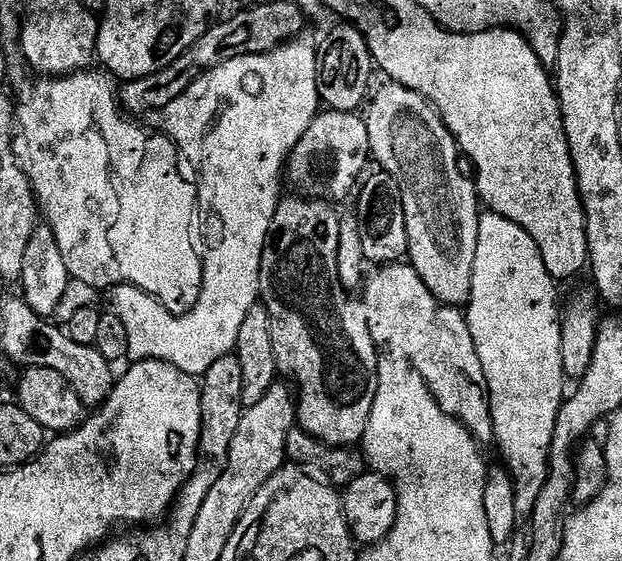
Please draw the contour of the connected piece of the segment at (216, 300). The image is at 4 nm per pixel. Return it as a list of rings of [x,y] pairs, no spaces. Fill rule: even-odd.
[[[298,37],[262,55],[240,55],[231,61],[223,61],[198,75],[183,94],[175,97],[175,101],[160,112],[164,134],[177,146],[178,152],[182,156],[201,155],[195,186],[209,248],[206,251],[204,248],[201,260],[201,291],[197,294],[195,305],[184,315],[174,315],[129,283],[118,283],[112,288],[112,310],[119,321],[123,321],[130,360],[158,359],[183,373],[200,377],[211,369],[211,365],[215,365],[215,361],[236,348],[239,328],[259,299],[261,258],[269,226],[283,195],[280,183],[281,179],[283,183],[287,160],[303,133],[307,133],[311,121],[319,114],[318,70],[319,59],[316,54],[313,56],[312,45],[305,37]]]

